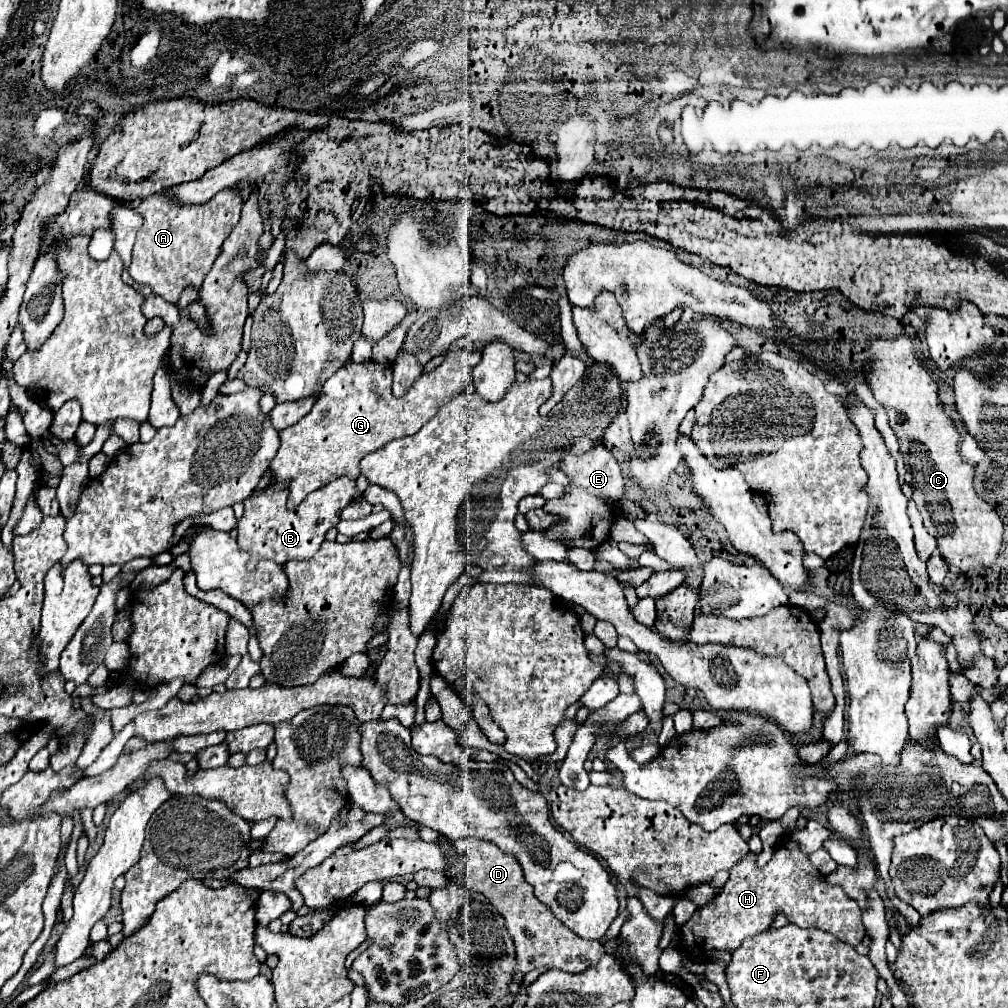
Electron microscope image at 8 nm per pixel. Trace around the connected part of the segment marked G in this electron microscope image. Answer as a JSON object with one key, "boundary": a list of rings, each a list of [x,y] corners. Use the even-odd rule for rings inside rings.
{"boundary":[[[448,350],[444,362],[432,372],[424,372],[402,398],[392,396],[390,364],[378,364],[374,360],[362,364],[352,362],[330,376],[322,386],[324,396],[316,400],[312,410],[300,422],[280,432],[280,450],[268,466],[272,482],[288,486],[288,508],[296,508],[306,494],[340,476],[356,480],[360,476],[358,462],[366,454],[384,448],[394,438],[416,434],[440,406],[460,392],[474,388],[472,372],[480,358],[480,350]]]}

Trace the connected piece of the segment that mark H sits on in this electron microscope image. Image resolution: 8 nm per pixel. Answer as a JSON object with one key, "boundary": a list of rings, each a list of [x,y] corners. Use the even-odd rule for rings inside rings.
{"boundary":[[[790,834],[774,850],[764,868],[758,868],[756,860],[758,854],[748,852],[744,860],[732,866],[726,886],[708,904],[696,908],[686,924],[676,926],[682,948],[686,948],[690,954],[702,956],[706,956],[710,948],[734,952],[746,938],[768,930],[776,914],[784,914],[788,922],[802,928],[826,930],[852,946],[862,942],[866,936],[862,910],[852,898],[846,896],[842,886],[826,882],[824,874],[810,864],[808,854]]]}

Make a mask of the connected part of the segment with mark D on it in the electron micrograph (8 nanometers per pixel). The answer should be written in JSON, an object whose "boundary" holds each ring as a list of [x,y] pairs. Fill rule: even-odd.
{"boundary":[[[462,838],[452,840],[448,846],[454,848],[456,858],[464,864],[464,874],[460,878],[460,884],[468,890],[484,894],[490,904],[504,916],[506,928],[516,944],[518,964],[520,972],[528,974],[532,968],[558,968],[570,974],[582,974],[588,970],[588,966],[596,966],[600,958],[604,956],[604,946],[600,940],[582,940],[578,934],[568,930],[554,914],[544,906],[544,902],[538,902],[532,894],[532,886],[524,880],[522,868],[516,862],[514,856],[504,854],[498,846],[480,840],[480,838]]]}

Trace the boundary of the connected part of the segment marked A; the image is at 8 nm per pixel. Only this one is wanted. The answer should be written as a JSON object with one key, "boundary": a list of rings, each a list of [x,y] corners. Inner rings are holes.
{"boundary":[[[232,188],[198,206],[178,206],[160,194],[152,194],[138,202],[134,210],[144,216],[144,224],[136,236],[130,276],[140,284],[152,286],[154,294],[162,296],[166,302],[176,302],[184,286],[192,284],[194,288],[200,288],[220,254],[222,242],[240,220],[242,200],[238,190]]]}

